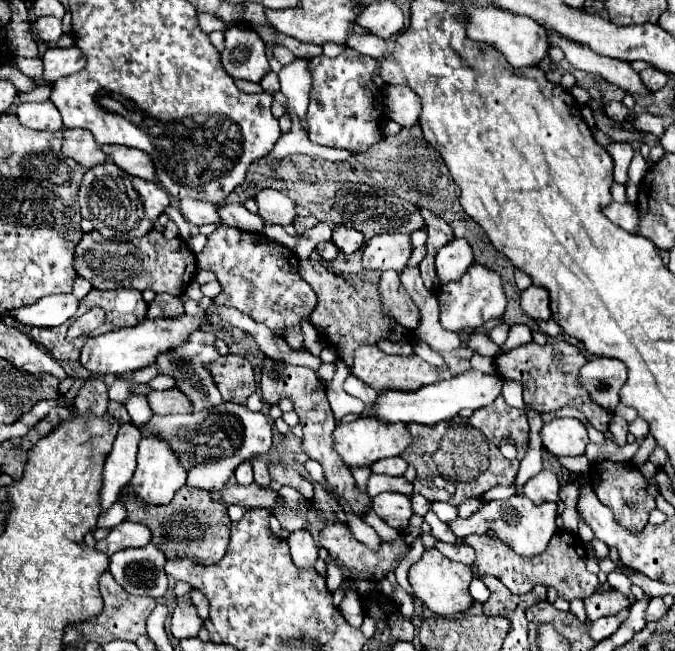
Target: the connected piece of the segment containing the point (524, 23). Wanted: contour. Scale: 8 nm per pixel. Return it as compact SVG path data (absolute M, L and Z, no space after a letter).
M462 4L466 12L468 36L472 40L484 42L496 48L512 68L530 68L538 66L548 56L548 36L540 24L536 24L528 16L516 16L512 12L500 12L498 8L476 8L472 4Z

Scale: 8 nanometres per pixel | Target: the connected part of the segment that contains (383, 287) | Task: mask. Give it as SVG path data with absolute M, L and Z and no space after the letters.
M382 272L378 292L384 314L392 316L392 320L398 322L402 328L414 332L420 322L420 310L406 292L406 288L402 286L400 276L396 272Z

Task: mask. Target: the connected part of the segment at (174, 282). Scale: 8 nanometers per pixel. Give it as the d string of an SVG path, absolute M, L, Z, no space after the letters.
M96 230L82 234L80 244L74 252L74 270L84 280L90 280L98 290L114 290L114 288L136 288L136 290L154 290L168 292L172 296L182 296L186 286L190 284L196 258L188 250L182 238L166 240L160 230L148 232L148 236L134 240L106 240Z

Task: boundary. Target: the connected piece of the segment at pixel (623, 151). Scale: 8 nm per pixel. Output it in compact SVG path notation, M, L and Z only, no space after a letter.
M612 142L608 144L608 154L612 156L614 160L614 180L620 182L620 184L626 184L626 178L628 178L628 166L630 166L630 160L634 156L634 150L630 144L620 144L620 142Z

